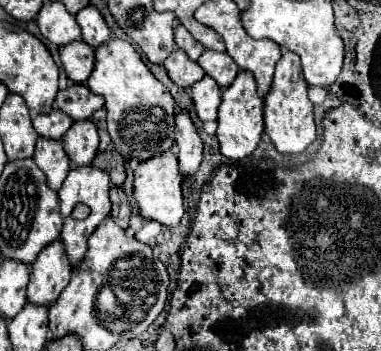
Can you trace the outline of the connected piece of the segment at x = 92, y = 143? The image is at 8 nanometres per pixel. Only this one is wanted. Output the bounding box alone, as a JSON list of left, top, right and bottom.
[63,120,97,166]

